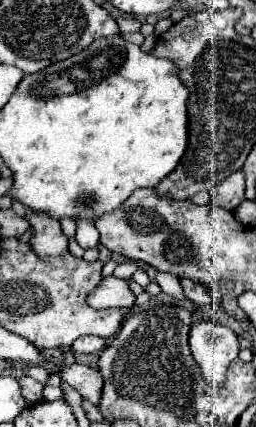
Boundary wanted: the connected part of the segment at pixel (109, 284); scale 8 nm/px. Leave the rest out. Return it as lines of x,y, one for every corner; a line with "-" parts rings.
109,276
103,278
103,282
87,296
87,304
93,308
105,308
105,306
133,306
135,294
129,290
127,282

